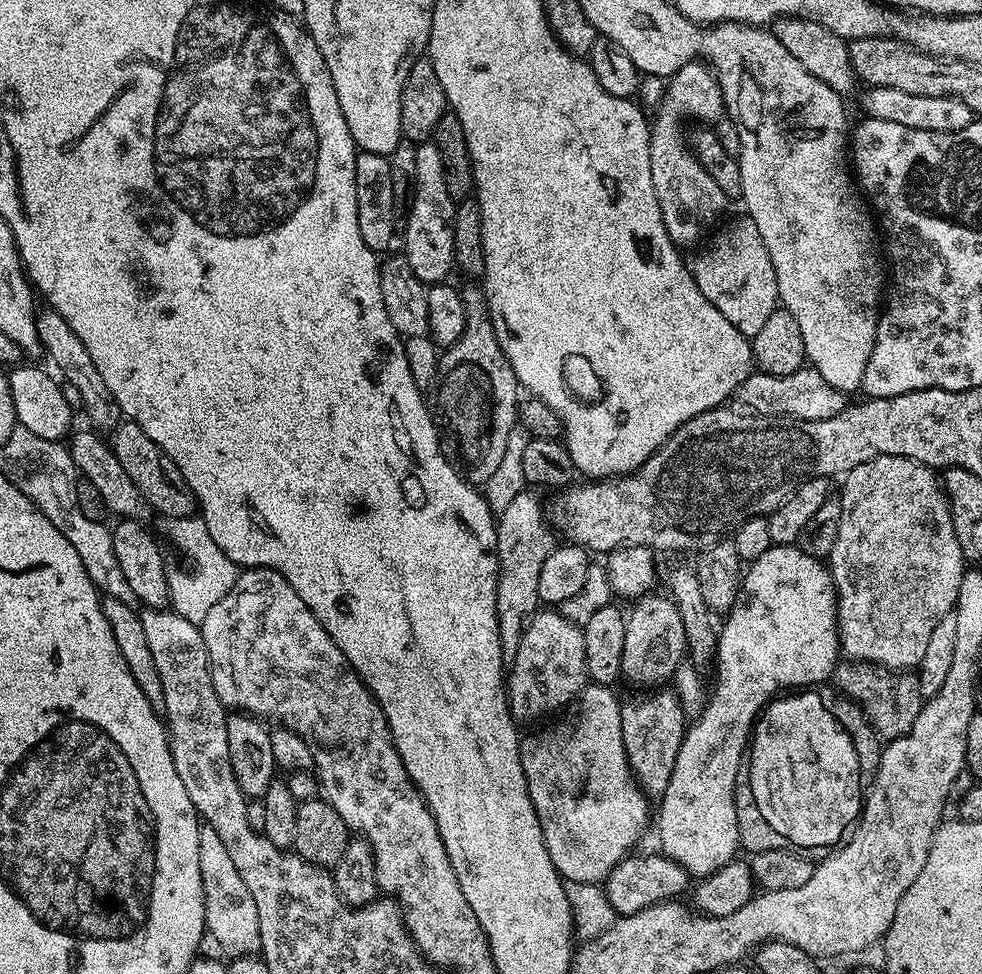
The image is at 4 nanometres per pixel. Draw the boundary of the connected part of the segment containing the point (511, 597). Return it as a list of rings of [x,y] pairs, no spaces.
[[[525,490],[511,500],[510,506],[499,514],[496,521],[496,553],[498,554],[498,586],[496,609],[498,610],[498,634],[505,654],[518,650],[522,634],[529,618],[541,607],[538,598],[538,573],[542,562],[558,546],[558,536],[546,519],[546,508],[532,490]]]

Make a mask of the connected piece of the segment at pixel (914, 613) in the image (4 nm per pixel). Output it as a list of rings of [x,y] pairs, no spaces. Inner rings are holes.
[[[879,456],[843,477],[844,489],[838,493],[842,506],[842,522],[838,522],[838,538],[834,538],[834,550],[826,557],[826,563],[832,574],[836,587],[836,628],[840,631],[840,647],[845,657],[856,662],[874,664],[889,670],[916,670],[926,654],[926,644],[940,619],[955,609],[958,598],[958,586],[962,586],[962,578],[966,571],[964,551],[954,534],[954,522],[948,509],[948,498],[944,495],[941,481],[937,473],[926,464],[901,456]]]

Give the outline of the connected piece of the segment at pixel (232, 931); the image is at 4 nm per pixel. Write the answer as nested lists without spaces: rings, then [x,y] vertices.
[[[204,826],[198,838],[198,870],[202,870],[202,894],[204,895],[204,927],[207,935],[228,955],[228,958],[250,956],[260,952],[258,930],[258,906],[254,906],[242,874],[238,874],[230,853],[226,850],[217,831]]]

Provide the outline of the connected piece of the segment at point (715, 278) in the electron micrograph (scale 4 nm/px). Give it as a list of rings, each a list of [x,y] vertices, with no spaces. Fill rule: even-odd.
[[[747,218],[736,220],[733,224],[728,224],[712,241],[708,244],[708,249],[697,258],[696,264],[691,265],[692,276],[696,279],[698,290],[702,290],[702,295],[707,298],[722,313],[722,318],[726,318],[726,322],[730,322],[730,326],[734,326],[734,330],[738,330],[746,337],[753,337],[758,334],[758,330],[762,330],[764,325],[770,318],[770,314],[774,314],[774,310],[780,304],[780,295],[778,294],[778,278],[774,278],[774,262],[770,262],[770,254],[766,250],[766,242],[762,242],[762,234],[758,234],[758,226],[754,226],[754,222]]]

